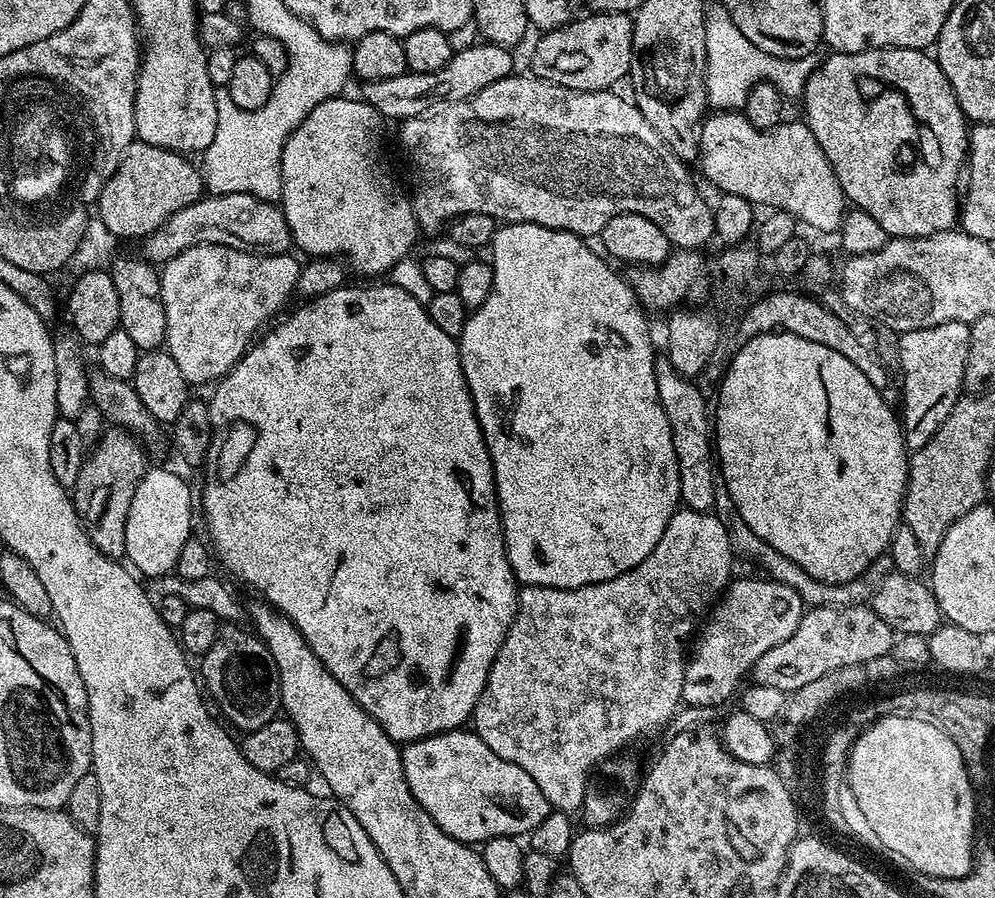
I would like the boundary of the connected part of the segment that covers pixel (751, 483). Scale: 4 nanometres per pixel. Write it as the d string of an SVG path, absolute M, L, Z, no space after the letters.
M767 332L758 338L750 338L750 342L739 345L735 349L736 357L728 364L728 369L724 372L724 381L720 384L720 397L717 398L716 404L714 400L714 454L718 459L718 472L722 477L723 487L727 488L730 498L734 502L734 506L738 510L738 514L742 514L742 522L746 522L746 526L750 530L754 530L754 534L758 534L762 538L762 542L766 542L770 546L774 546L774 550L778 550L778 554L782 554L786 558L790 558L798 564L806 572L814 578L818 578L827 584L841 584L842 582L850 582L854 578L863 576L865 570L874 562L874 558L885 555L888 551L889 544L892 543L892 535L896 533L897 528L902 524L902 505L904 503L904 492L908 489L908 462L910 459L909 449L904 446L904 430L901 421L892 413L890 405L884 401L885 393L881 389L876 388L870 378L866 378L866 374L862 374L862 370L858 370L858 366L854 366L854 362L850 362L850 358L842 358L842 354L838 354L838 350L830 350L830 346L818 346L818 342L807 340L806 338L798 338L798 334L790 334L789 332Z

